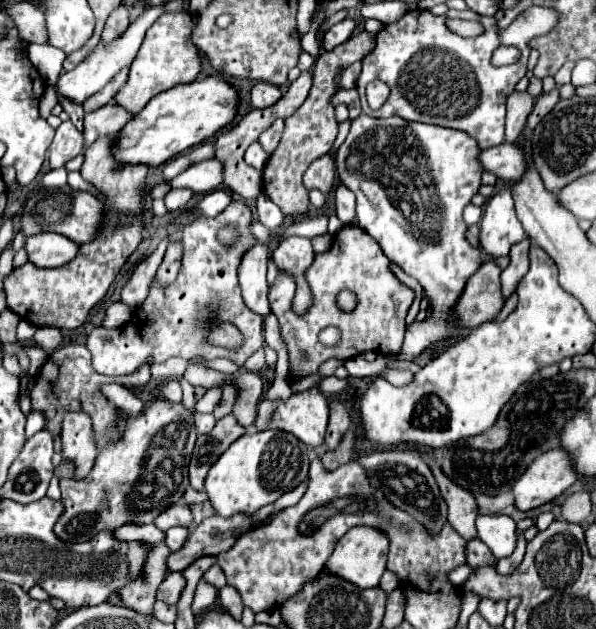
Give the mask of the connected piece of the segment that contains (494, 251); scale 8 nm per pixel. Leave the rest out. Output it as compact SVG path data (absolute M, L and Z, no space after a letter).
M508 188L500 190L488 200L484 216L480 220L478 246L488 256L508 256L510 248L524 240L526 234L514 212L514 200Z

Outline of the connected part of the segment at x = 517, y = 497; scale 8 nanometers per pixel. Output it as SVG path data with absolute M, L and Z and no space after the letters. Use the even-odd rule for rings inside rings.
M550 450L538 456L514 484L514 506L516 510L538 508L560 496L574 482L574 470L566 466L566 458L558 450Z

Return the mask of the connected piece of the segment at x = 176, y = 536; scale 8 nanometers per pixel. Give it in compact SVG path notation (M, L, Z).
M180 526L170 528L170 530L166 532L166 546L168 546L170 550L178 550L178 546L182 546L182 540L186 540L186 534L188 534L186 528L180 528Z

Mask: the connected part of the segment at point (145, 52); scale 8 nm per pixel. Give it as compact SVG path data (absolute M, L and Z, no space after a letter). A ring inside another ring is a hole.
M170 12L170 14L160 16L152 24L152 28L146 32L140 52L130 66L128 80L114 96L114 104L122 106L124 110L128 110L132 114L138 114L142 110L142 106L146 106L146 102L150 98L154 98L156 94L170 90L178 84L194 82L200 72L200 64L202 64L198 48L190 40L194 26L196 26L196 16L188 14L188 12Z

